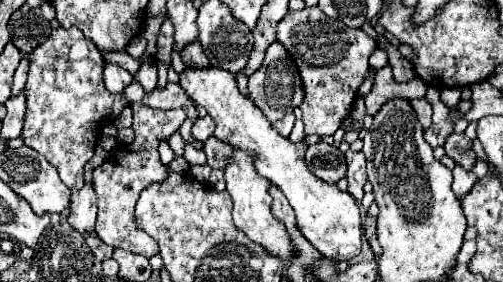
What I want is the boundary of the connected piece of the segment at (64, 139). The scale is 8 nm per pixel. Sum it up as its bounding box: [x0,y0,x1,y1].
[22,26,128,188]

